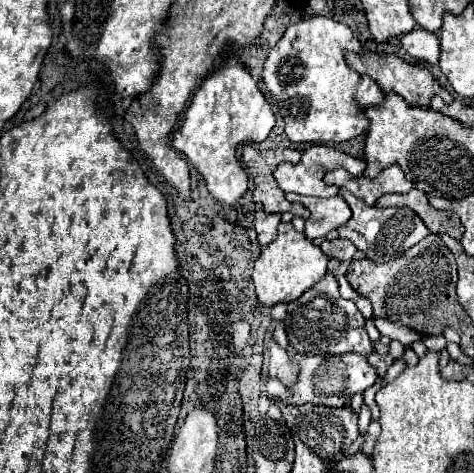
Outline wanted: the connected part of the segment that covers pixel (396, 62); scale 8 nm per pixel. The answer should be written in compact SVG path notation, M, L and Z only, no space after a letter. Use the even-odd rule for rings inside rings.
M366 51L364 57L360 57L356 53L346 53L346 61L348 61L350 69L354 69L356 73L372 77L384 93L392 91L392 93L398 93L400 97L404 97L404 101L408 101L410 107L418 105L422 109L430 109L430 101L434 95L440 95L446 103L454 101L454 97L444 87L440 87L438 81L434 81L434 77L430 75L430 71L426 67L410 65L406 61L400 61L400 57L396 57L396 55L378 55L378 53Z

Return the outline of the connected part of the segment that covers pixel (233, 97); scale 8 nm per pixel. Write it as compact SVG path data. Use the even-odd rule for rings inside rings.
M230 59L222 69L218 69L200 85L184 113L180 127L174 133L172 145L204 177L208 193L216 201L234 205L248 191L248 177L238 163L236 151L244 143L264 141L270 135L274 123L272 105L258 91L248 71L236 59Z

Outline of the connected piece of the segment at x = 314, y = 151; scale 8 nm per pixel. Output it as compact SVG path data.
M312 145L304 151L300 163L292 165L292 163L280 163L274 171L274 177L280 185L282 191L286 193L300 193L300 195L328 198L339 194L339 188L334 185L327 185L324 182L324 173L332 171L332 169L346 169L352 177L362 177L364 169L366 169L366 161L364 159L356 159L350 157L334 147L324 147L324 145Z

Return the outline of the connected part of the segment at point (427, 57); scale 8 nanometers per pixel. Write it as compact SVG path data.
M414 29L406 33L406 37L400 37L402 47L408 55L412 55L416 61L424 61L430 65L438 63L440 57L440 39L434 33L426 33L424 29Z

